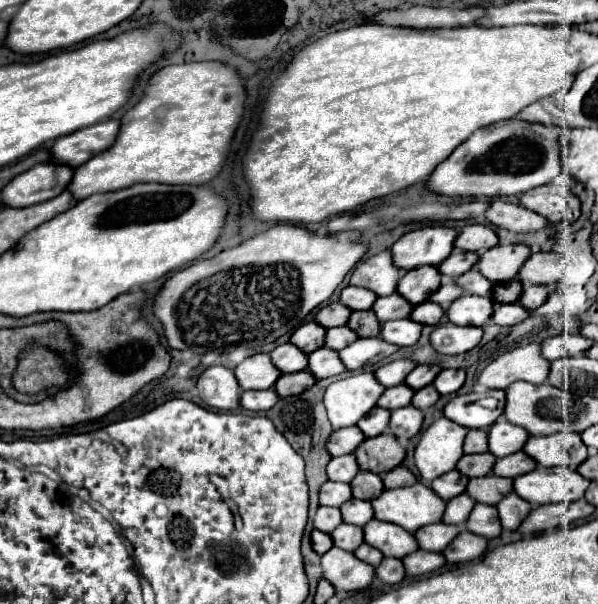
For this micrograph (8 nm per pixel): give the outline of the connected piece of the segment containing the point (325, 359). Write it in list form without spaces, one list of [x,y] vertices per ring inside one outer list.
[[[321,347],[313,353],[309,353],[309,371],[317,379],[325,379],[325,377],[335,377],[335,375],[345,373],[347,367],[343,365],[343,361],[335,349]]]

